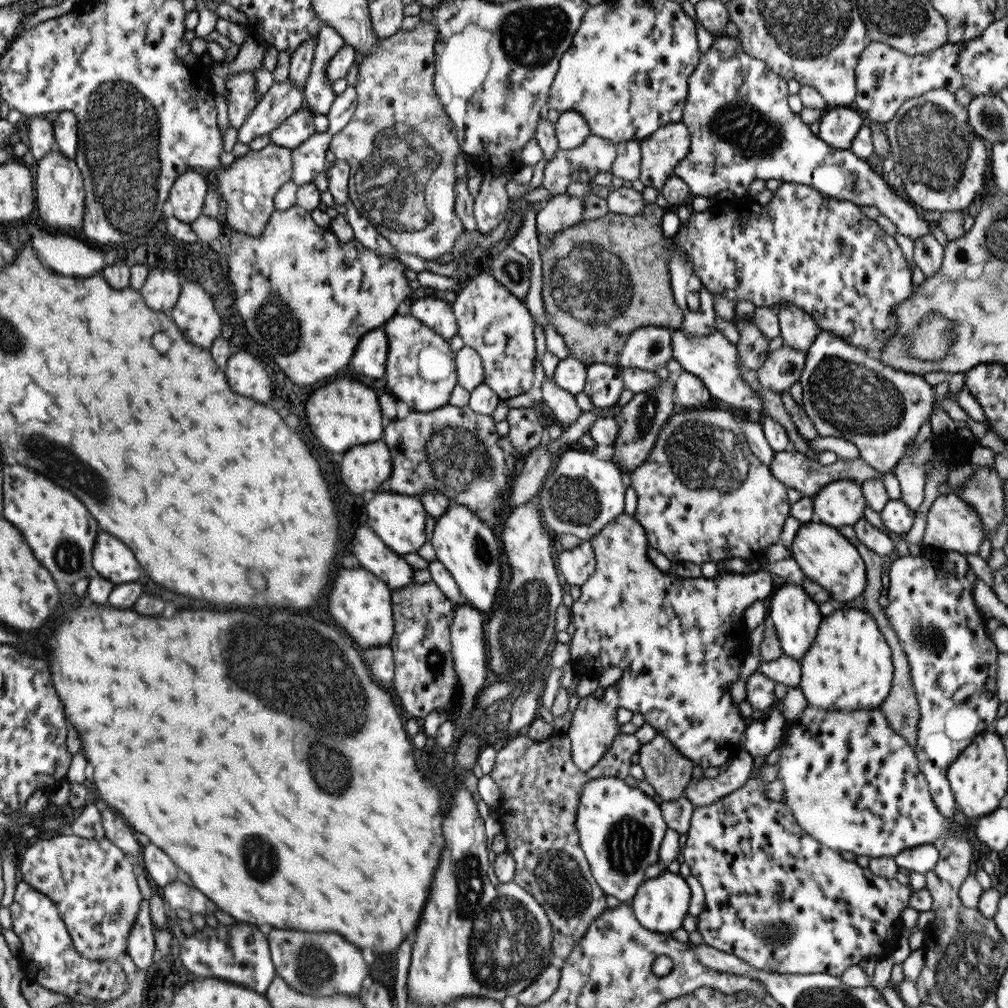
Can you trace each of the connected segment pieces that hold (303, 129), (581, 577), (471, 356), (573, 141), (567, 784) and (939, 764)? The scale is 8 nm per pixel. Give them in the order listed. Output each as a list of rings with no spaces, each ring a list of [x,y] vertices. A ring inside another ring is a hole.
[[[300,109],[267,135],[269,142],[290,149],[299,146],[315,133],[312,115],[308,110]]]
[[[581,541],[571,550],[557,551],[557,570],[569,587],[581,587],[595,572],[595,559],[589,541]]]
[[[463,345],[454,356],[456,384],[471,392],[483,383],[483,369],[480,356],[468,346]]]
[[[561,112],[554,125],[555,139],[561,150],[577,148],[587,136],[590,136],[589,127],[577,112]]]
[[[520,733],[505,746],[497,749],[493,769],[488,774],[499,788],[501,796],[497,808],[500,830],[504,836],[506,851],[514,860],[512,881],[525,889],[547,915],[551,929],[550,949],[553,963],[559,969],[571,949],[585,934],[589,923],[599,916],[606,908],[604,892],[594,881],[588,862],[579,849],[577,833],[573,824],[580,790],[585,782],[599,777],[617,777],[623,779],[628,775],[631,754],[638,752],[639,741],[633,735],[617,733],[605,751],[605,754],[589,770],[582,771],[571,762],[570,740],[566,734],[550,734],[545,740],[531,740],[526,734]]]
[[[955,551],[945,552],[945,566],[937,562],[933,564],[927,558],[897,557],[889,565],[889,573],[884,580],[887,585],[888,604],[883,614],[889,627],[894,630],[893,634],[898,638],[899,646],[909,663],[911,682],[919,708],[917,738],[913,748],[917,768],[927,781],[928,791],[937,812],[948,822],[955,822],[957,810],[945,770],[977,733],[992,728],[999,703],[995,692],[998,651],[987,635],[986,618],[980,615],[973,601],[973,582],[975,574],[969,568],[964,555]],[[965,684],[971,686],[975,692],[955,704],[953,694]]]

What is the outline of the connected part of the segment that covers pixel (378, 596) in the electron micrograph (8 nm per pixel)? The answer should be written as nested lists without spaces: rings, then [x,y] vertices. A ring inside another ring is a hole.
[[[339,568],[327,592],[329,616],[347,632],[353,644],[362,650],[371,647],[388,646],[393,636],[393,611],[391,611],[391,590],[371,572],[361,568],[345,570]]]

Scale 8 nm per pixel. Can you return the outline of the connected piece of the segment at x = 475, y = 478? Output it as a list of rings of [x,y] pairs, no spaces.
[[[449,404],[429,412],[409,412],[403,420],[395,420],[383,428],[383,442],[391,454],[391,474],[377,487],[379,492],[419,498],[422,492],[437,491],[449,501],[465,505],[492,530],[500,528],[509,510],[506,496],[510,495],[510,484],[518,470],[520,457],[506,436],[499,438],[495,434],[491,415],[473,412],[467,405],[455,407]]]

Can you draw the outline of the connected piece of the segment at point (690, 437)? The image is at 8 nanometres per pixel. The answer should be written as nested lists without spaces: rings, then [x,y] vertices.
[[[677,403],[673,405],[673,412],[657,433],[653,448],[649,451],[647,458],[637,468],[630,470],[627,474],[630,480],[629,485],[636,494],[636,509],[632,515],[633,518],[643,527],[649,546],[661,552],[673,564],[682,561],[687,561],[694,565],[700,565],[703,562],[719,563],[721,560],[729,560],[729,558],[740,558],[756,564],[765,556],[767,548],[779,540],[783,520],[787,518],[788,510],[790,509],[790,502],[786,495],[787,486],[773,478],[768,466],[764,465],[749,450],[743,435],[739,432],[735,417],[731,414],[723,410],[700,407],[700,404],[690,408],[677,405]]]

